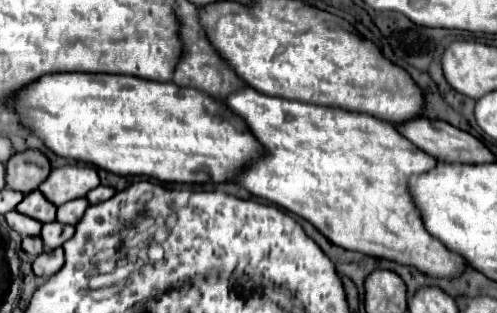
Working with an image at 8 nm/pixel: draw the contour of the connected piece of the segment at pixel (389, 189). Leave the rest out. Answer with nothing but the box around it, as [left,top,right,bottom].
[218,86,466,278]

